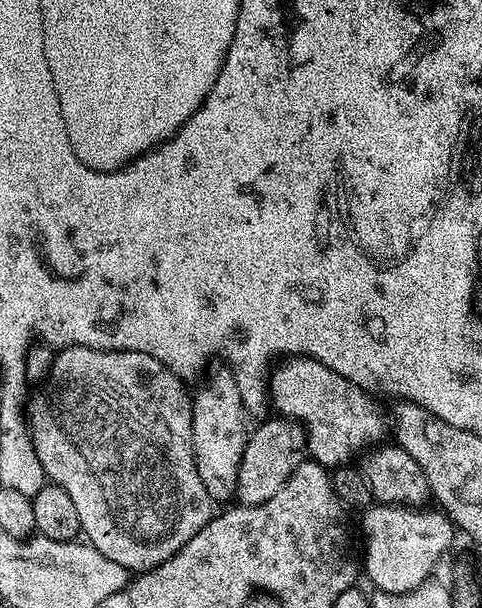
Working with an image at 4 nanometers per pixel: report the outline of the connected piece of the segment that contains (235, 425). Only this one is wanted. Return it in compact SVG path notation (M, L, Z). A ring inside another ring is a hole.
M217 367L209 378L204 378L205 386L191 397L193 418L193 458L199 471L199 479L203 479L203 487L207 487L207 495L211 495L214 503L221 503L232 498L237 491L239 463L243 459L243 451L247 440L245 417L247 410L241 401L239 387L233 379L232 372L225 367Z

